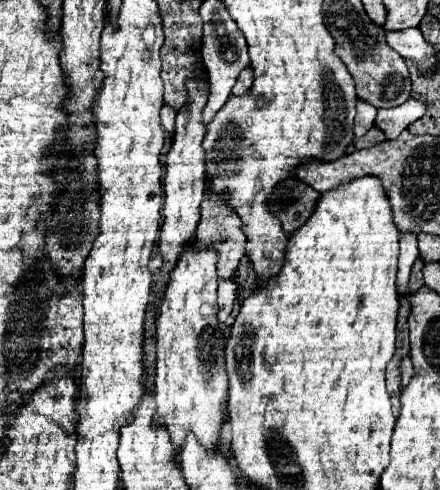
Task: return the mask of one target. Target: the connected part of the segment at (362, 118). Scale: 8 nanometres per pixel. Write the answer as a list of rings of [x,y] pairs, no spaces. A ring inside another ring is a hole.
[[[359,100],[359,102],[357,102],[357,116],[355,116],[355,128],[353,128],[355,138],[365,136],[365,132],[367,132],[367,130],[373,126],[373,122],[375,122],[375,114],[377,114],[377,108],[375,108],[375,106],[371,106],[371,104],[365,102],[365,100]]]

